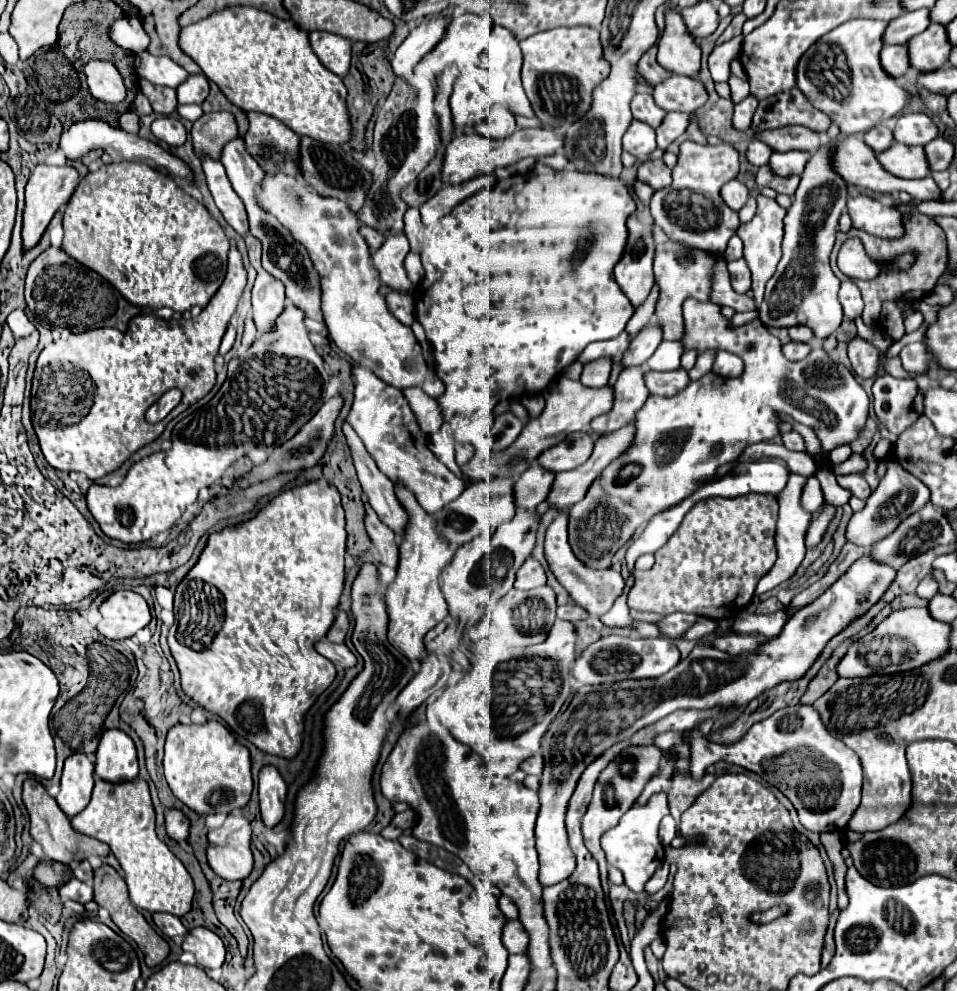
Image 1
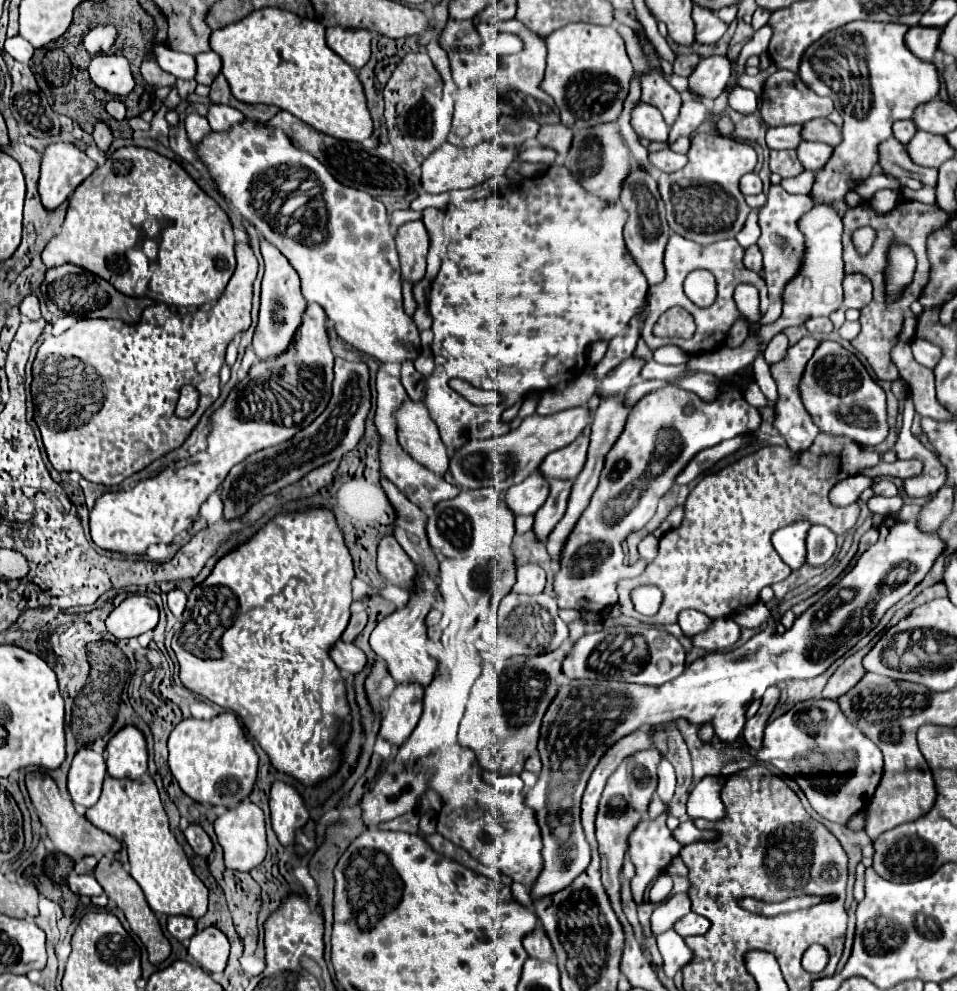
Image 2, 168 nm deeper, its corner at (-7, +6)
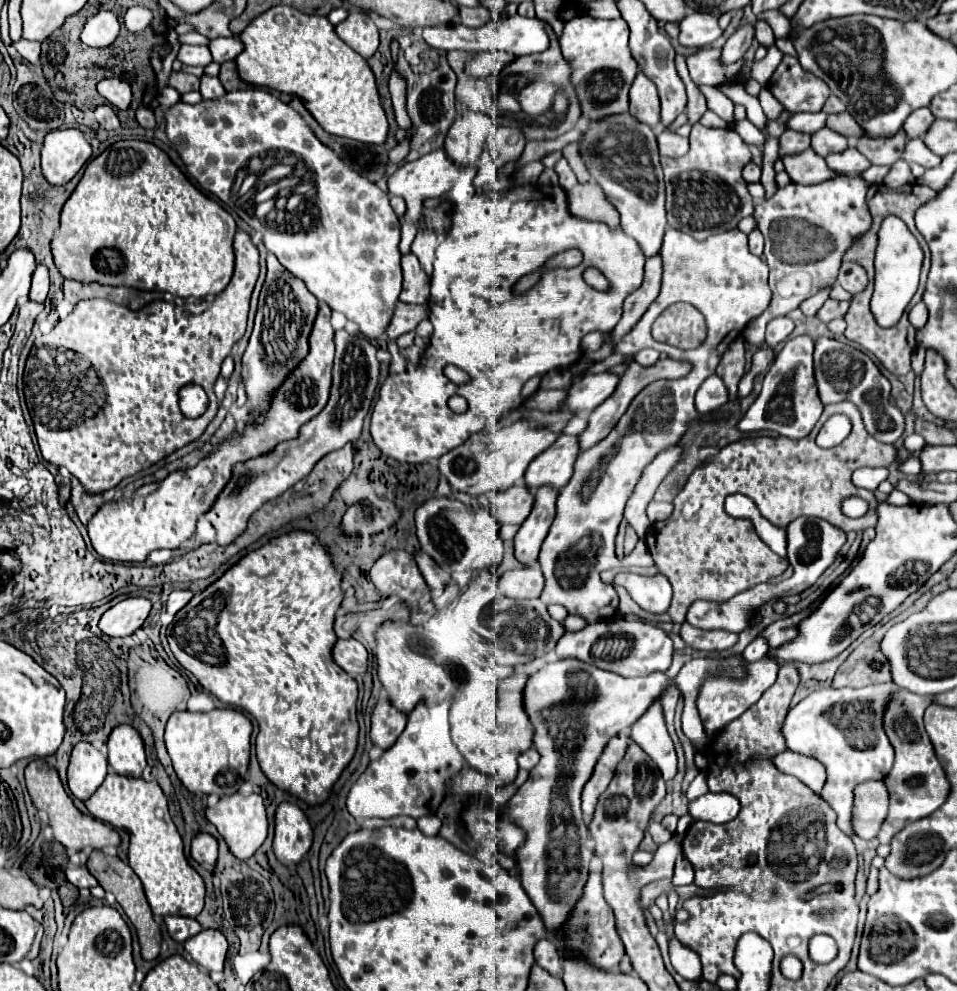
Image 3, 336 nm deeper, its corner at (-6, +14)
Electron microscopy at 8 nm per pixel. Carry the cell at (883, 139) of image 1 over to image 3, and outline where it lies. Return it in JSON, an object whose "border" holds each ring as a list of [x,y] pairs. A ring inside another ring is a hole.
{"border":[[[921,107],[915,113],[911,113],[903,125],[905,133],[913,139],[913,137],[923,137],[923,133],[927,133],[927,129],[931,127],[931,123],[935,121],[935,115],[931,113],[929,107]]]}

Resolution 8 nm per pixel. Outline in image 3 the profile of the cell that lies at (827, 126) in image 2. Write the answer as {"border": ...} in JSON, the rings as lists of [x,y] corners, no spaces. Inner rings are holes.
{"border":[[[847,111],[837,113],[837,115],[829,115],[827,127],[835,129],[837,133],[841,133],[845,137],[863,137],[863,127]]]}

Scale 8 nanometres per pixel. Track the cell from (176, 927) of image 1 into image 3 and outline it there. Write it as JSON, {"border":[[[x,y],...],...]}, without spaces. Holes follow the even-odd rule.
{"border":[[[169,915],[169,917],[165,917],[165,925],[167,925],[167,931],[169,931],[171,939],[175,939],[179,943],[187,941],[189,937],[193,937],[201,931],[201,925],[195,919],[187,919],[187,917]]]}

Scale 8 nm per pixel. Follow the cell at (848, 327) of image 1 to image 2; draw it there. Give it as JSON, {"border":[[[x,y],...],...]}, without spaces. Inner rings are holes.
{"border":[[[844,321],[844,325],[838,329],[840,337],[852,341],[860,333],[860,321]]]}

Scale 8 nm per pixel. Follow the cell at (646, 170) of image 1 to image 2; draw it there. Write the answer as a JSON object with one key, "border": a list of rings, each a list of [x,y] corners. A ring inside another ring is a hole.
{"border":[[[668,147],[662,149],[662,151],[656,151],[656,153],[650,153],[650,163],[658,169],[658,171],[664,171],[664,173],[674,173],[674,171],[680,171],[684,165],[686,165],[686,155],[680,155],[680,153],[674,153],[670,151]]]}

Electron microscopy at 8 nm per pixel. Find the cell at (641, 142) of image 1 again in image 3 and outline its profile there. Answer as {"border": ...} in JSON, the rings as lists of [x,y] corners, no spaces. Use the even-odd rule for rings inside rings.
{"border":[[[639,71],[629,91],[629,113],[637,117],[641,123],[655,127],[661,117],[659,111],[661,107],[659,107],[659,95],[655,83],[643,71]]]}

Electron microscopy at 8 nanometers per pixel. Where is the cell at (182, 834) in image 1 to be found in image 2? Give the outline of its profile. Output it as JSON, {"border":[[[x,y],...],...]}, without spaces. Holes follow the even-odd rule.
{"border":[[[190,823],[184,829],[184,837],[190,843],[190,847],[194,849],[194,853],[198,853],[202,857],[208,857],[212,853],[212,841],[210,841],[206,831],[198,823]]]}

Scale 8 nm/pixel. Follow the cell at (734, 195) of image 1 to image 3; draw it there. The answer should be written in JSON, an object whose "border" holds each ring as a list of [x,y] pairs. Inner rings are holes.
{"border":[[[753,161],[747,163],[747,165],[743,167],[743,177],[745,177],[745,181],[749,181],[749,183],[759,181],[759,179],[761,179],[761,167],[755,165]]]}

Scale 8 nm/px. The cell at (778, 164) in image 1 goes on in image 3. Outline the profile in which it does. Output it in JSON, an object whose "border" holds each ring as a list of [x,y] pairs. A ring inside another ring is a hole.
{"border":[[[823,127],[823,129],[819,129],[819,133],[813,133],[811,147],[821,157],[827,157],[831,153],[839,153],[839,151],[847,149],[849,147],[849,139],[843,137],[841,133],[837,133],[837,131],[829,129],[829,127]]]}

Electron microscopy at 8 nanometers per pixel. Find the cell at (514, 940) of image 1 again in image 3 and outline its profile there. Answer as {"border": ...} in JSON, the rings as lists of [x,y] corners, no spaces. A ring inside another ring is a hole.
{"border":[[[545,937],[535,945],[535,961],[541,969],[547,969],[553,975],[561,975],[563,967],[561,967],[561,959],[555,951],[555,945]]]}

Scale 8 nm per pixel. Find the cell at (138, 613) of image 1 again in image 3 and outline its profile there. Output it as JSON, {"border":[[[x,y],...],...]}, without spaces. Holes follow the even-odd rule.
{"border":[[[129,597],[107,609],[99,621],[101,633],[109,637],[129,637],[133,635],[151,611],[151,601],[145,597]]]}

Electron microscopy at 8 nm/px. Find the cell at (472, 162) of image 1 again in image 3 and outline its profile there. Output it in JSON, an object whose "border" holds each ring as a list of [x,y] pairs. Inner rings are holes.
{"border":[[[443,149],[435,151],[435,153],[429,153],[417,161],[411,161],[411,163],[403,163],[397,167],[397,171],[393,175],[387,177],[387,191],[391,195],[397,195],[401,199],[405,199],[407,203],[407,213],[401,217],[401,243],[399,243],[399,249],[401,253],[409,253],[411,251],[411,243],[415,239],[415,221],[419,219],[421,215],[421,209],[423,209],[423,201],[425,199],[435,199],[435,197],[441,197],[443,193],[447,193],[455,183],[471,183],[471,179],[475,177],[477,169],[463,169],[463,167],[457,167],[449,161],[449,157],[445,155]]]}

